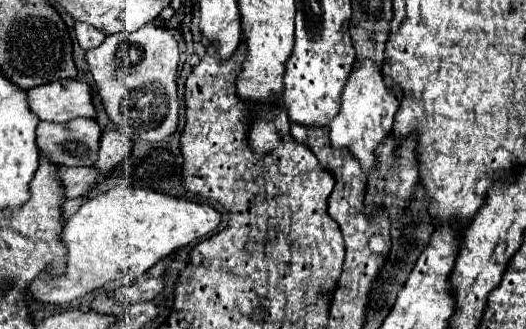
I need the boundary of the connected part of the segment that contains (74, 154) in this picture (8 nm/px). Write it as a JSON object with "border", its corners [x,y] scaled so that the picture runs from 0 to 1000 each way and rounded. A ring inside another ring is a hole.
{"border":[[[143,359],[127,377],[78,371],[70,389],[70,444],[105,498],[116,505],[177,505],[192,389],[173,359]]]}

